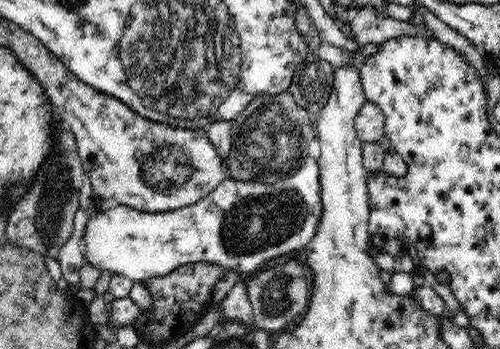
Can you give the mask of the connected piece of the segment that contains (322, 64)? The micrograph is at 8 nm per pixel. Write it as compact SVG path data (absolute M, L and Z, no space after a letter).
M313 54L293 72L289 92L297 101L297 105L314 116L328 101L333 76L335 66Z

